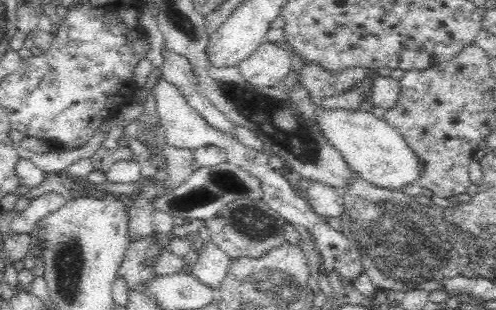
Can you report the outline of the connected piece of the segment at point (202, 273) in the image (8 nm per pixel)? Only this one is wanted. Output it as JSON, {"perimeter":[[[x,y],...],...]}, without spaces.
{"perimeter":[[[213,242],[206,243],[198,254],[198,261],[192,267],[191,274],[201,284],[217,292],[227,275],[231,261],[233,260]]]}

